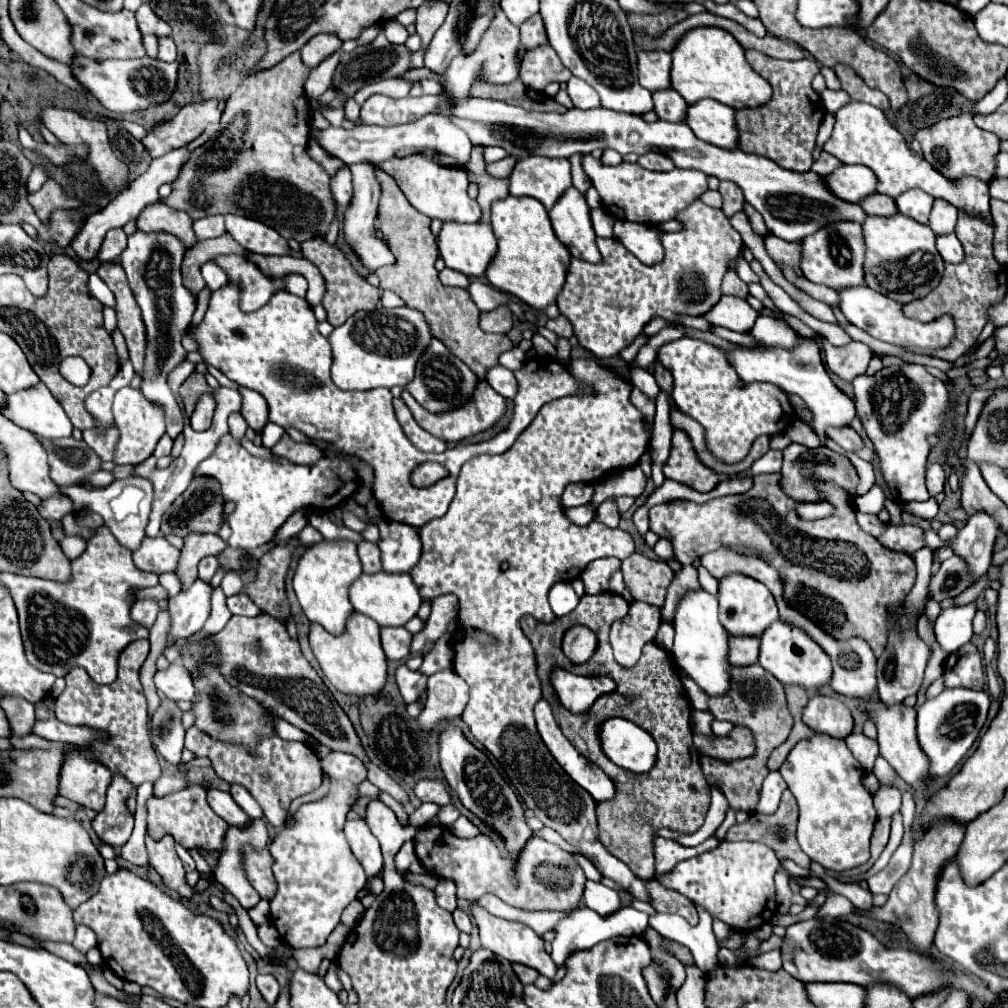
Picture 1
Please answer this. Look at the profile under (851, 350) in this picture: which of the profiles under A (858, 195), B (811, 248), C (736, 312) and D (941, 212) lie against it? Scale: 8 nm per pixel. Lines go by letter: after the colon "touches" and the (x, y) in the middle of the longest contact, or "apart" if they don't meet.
A: apart
B: apart
C: apart
D: apart

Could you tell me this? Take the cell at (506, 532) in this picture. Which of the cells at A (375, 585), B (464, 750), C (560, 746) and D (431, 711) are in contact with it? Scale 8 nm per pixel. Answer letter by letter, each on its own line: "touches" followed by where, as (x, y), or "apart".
A: touches (415, 585)
B: touches (521, 801)
C: touches (554, 757)
D: touches (467, 687)

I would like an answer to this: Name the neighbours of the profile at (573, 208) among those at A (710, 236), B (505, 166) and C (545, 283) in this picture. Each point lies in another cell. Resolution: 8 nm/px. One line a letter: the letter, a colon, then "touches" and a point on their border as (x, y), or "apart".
A: touches (587, 260)
B: apart
C: touches (557, 236)

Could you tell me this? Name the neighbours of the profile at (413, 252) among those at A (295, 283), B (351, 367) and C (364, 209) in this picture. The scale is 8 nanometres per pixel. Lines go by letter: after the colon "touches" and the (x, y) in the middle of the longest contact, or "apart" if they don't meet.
A: apart
B: touches (423, 315)
C: touches (379, 197)

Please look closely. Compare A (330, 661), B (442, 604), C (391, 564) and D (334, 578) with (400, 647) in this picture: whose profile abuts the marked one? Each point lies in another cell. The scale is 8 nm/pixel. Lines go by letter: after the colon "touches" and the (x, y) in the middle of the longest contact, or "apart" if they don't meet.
A: touches (382, 645)
B: touches (410, 644)
C: apart
D: apart

